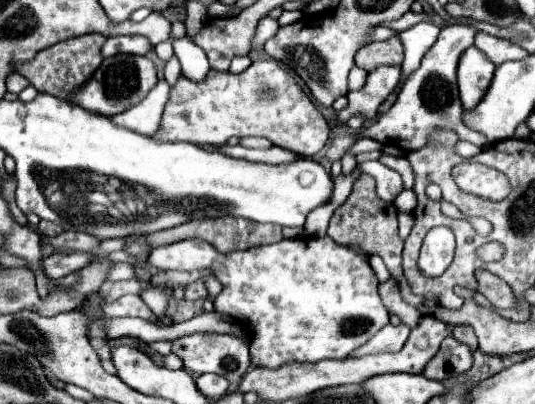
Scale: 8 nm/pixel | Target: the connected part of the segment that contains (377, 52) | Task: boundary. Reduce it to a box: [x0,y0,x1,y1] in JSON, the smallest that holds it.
[355,36,404,72]

